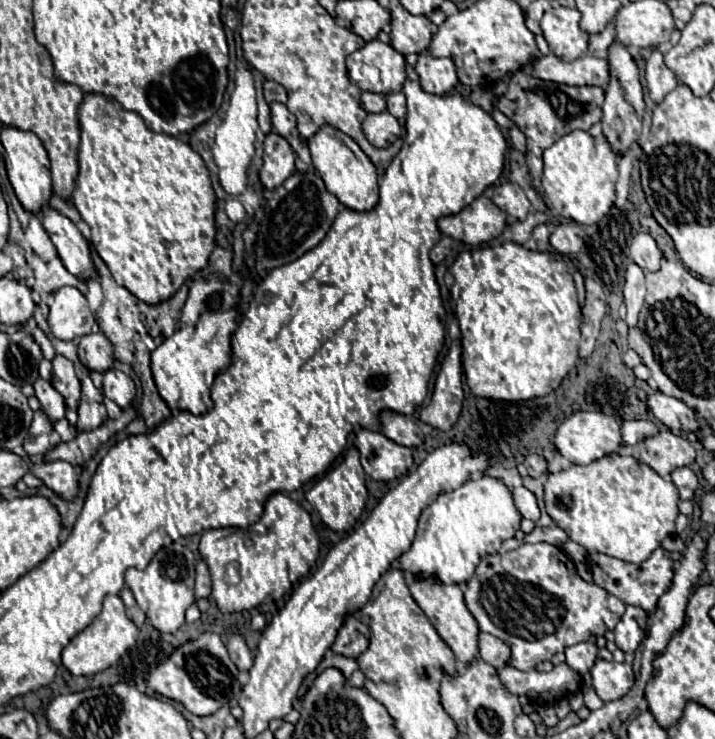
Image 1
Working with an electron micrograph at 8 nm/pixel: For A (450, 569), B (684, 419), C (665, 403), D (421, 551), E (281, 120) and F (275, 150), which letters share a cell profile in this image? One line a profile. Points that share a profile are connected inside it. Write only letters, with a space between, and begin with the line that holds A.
A D
B C
E
F

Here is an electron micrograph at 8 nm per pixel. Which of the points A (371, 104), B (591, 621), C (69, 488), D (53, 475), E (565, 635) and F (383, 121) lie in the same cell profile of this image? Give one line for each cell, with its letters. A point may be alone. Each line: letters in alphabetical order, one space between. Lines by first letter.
A
B E
C D
F

